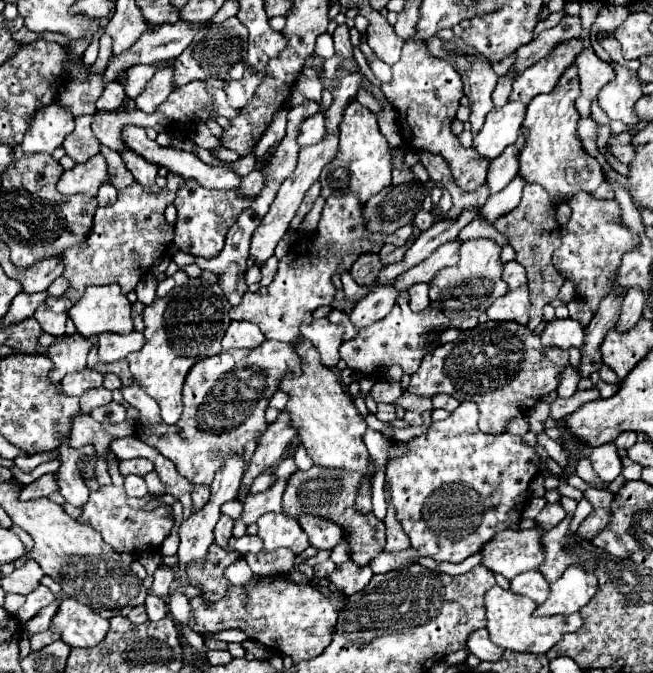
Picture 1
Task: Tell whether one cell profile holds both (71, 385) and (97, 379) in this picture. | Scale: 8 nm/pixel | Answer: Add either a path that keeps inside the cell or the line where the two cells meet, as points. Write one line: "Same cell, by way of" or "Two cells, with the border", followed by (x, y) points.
Same cell, by way of (84, 384)

